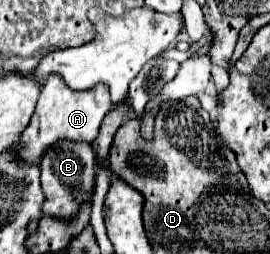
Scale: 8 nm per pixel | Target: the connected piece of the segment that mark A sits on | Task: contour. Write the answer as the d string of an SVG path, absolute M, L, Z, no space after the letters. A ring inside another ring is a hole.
M50 76L42 86L32 120L20 138L20 144L22 144L20 162L22 164L40 162L46 148L50 144L56 144L58 140L74 140L74 142L86 140L86 142L94 144L100 122L110 108L112 108L112 100L110 100L110 92L108 92L108 88L104 88L104 84L98 84L96 88L90 88L84 92L72 92L72 88L68 88L64 84L64 80L60 80L60 76Z

